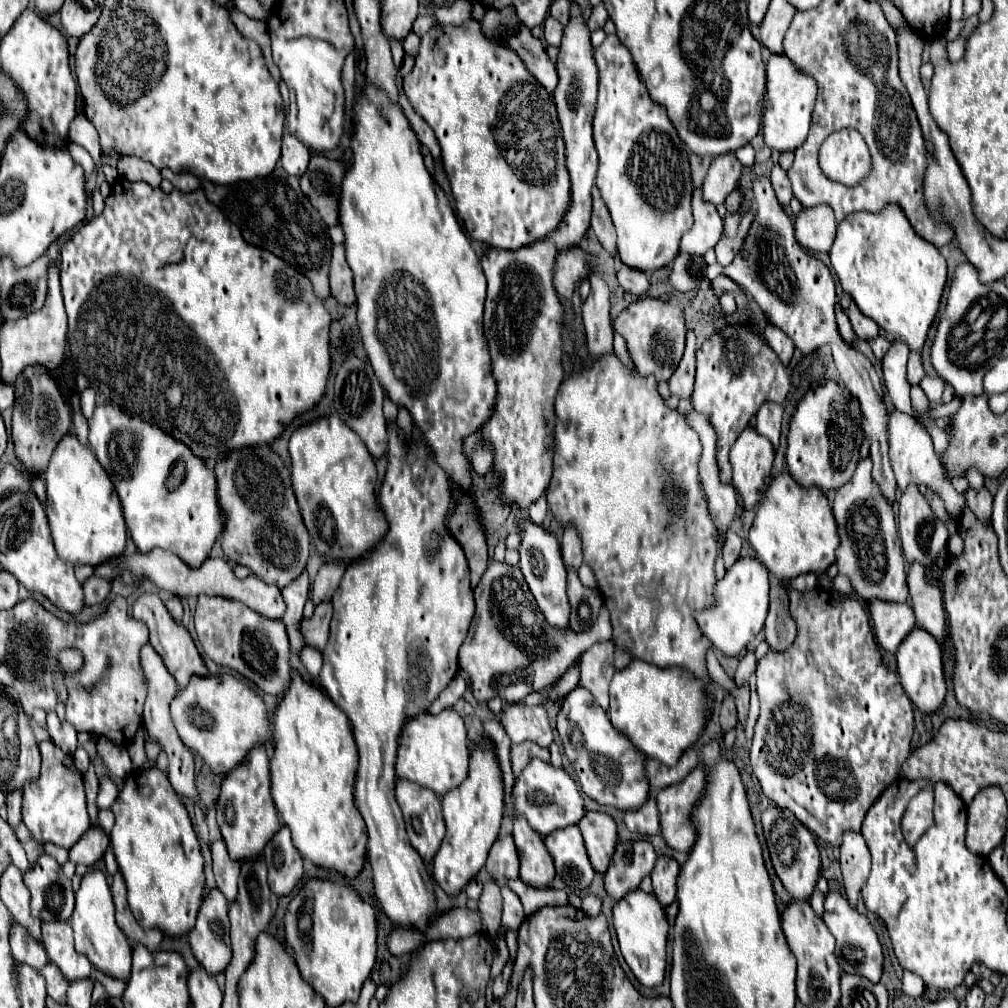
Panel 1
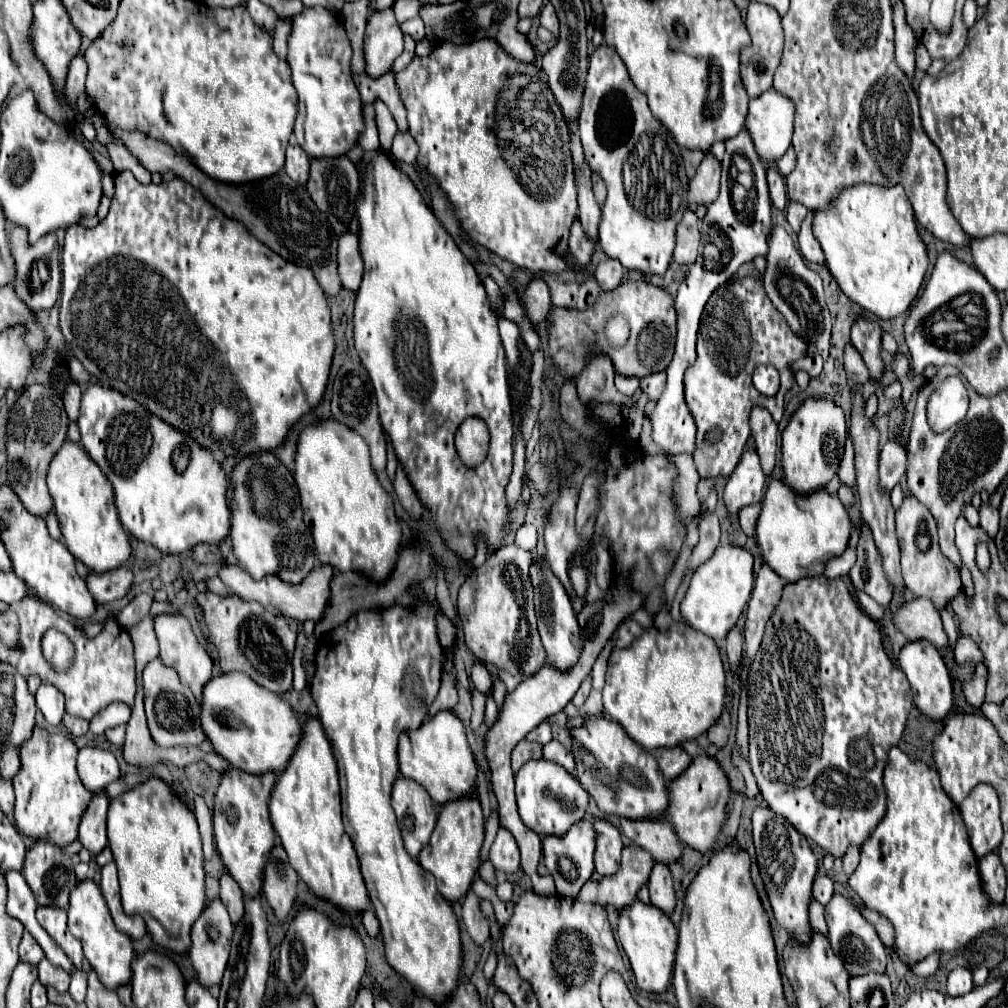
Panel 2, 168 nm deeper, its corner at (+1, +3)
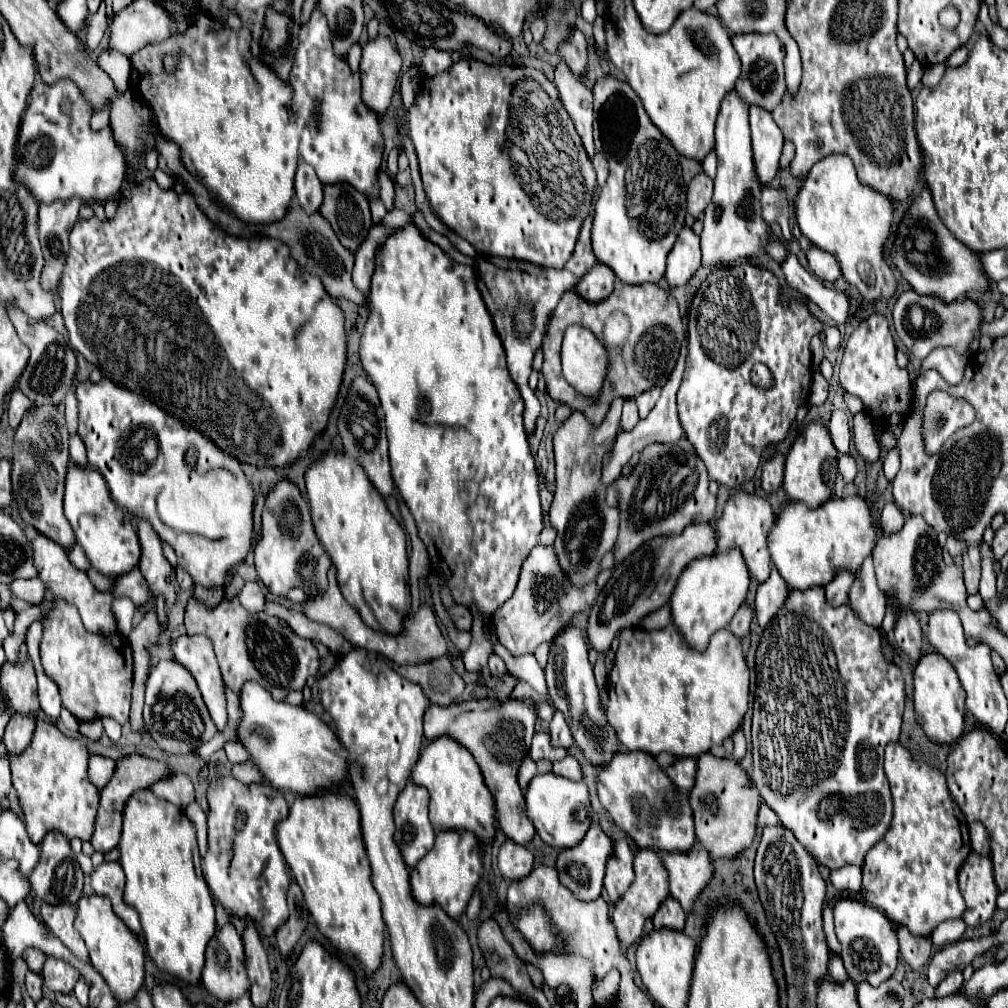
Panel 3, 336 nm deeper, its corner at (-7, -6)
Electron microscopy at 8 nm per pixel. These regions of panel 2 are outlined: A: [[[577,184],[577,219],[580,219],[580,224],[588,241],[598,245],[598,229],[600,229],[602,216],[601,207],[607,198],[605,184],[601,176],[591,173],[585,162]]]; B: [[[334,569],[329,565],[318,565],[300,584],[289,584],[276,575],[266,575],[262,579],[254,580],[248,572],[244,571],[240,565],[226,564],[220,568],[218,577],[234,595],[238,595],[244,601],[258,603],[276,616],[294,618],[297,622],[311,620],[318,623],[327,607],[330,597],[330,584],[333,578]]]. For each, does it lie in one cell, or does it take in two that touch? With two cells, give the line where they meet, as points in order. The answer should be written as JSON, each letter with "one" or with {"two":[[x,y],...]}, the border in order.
{"A":{"two":[[592,174],[590,176],[592,194],[595,201],[601,206]]},"B":"one"}

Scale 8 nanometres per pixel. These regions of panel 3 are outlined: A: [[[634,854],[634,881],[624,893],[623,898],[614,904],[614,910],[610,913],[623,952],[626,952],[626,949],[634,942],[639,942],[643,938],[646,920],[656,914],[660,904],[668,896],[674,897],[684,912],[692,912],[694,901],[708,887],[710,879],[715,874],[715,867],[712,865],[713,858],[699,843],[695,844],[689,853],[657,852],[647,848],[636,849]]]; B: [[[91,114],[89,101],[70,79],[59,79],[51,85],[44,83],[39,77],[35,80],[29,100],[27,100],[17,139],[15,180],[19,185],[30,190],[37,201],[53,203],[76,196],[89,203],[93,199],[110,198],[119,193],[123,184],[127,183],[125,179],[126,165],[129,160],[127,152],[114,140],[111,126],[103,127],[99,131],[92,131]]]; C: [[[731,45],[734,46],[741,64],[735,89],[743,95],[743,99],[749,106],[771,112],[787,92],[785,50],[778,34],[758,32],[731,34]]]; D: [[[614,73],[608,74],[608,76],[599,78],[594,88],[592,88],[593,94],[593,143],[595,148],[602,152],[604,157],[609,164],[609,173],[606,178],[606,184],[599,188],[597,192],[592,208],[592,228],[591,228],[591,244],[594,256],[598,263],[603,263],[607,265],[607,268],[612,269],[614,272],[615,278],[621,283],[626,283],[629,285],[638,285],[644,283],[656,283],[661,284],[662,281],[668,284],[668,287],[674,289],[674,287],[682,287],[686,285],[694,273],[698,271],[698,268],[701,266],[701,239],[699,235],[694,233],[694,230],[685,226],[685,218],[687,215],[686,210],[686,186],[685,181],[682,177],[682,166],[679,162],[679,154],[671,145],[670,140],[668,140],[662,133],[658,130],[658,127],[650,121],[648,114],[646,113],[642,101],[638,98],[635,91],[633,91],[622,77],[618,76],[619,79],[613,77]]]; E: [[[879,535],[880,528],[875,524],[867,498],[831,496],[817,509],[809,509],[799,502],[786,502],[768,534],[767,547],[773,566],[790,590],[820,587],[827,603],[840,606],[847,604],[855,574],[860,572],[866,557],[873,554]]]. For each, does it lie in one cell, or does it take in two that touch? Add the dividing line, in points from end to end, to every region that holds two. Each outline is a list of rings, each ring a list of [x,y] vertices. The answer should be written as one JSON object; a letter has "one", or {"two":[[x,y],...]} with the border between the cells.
{"A":{"two":[[659,852],[668,876],[668,890],[671,895]]},"B":"one","C":"one","D":{"two":[[685,226],[678,233],[673,245],[666,254],[662,280]]},"E":{"two":[[854,574],[841,569],[822,587]]}}

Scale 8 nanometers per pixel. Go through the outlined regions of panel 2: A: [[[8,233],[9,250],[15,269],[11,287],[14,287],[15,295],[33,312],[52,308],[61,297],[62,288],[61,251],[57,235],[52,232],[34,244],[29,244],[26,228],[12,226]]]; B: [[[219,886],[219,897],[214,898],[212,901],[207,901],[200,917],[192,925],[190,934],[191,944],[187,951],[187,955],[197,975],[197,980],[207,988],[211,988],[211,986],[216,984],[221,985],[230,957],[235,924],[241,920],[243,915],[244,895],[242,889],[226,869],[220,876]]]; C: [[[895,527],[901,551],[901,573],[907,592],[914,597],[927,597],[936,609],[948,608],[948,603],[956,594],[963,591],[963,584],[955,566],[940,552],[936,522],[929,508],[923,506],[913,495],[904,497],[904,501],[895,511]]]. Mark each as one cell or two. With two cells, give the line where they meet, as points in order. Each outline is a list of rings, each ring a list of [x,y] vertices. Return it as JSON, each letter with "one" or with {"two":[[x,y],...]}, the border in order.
{"A":"one","B":{"two":[[219,897],[218,899],[225,907],[230,921],[234,925]]},"C":"one"}

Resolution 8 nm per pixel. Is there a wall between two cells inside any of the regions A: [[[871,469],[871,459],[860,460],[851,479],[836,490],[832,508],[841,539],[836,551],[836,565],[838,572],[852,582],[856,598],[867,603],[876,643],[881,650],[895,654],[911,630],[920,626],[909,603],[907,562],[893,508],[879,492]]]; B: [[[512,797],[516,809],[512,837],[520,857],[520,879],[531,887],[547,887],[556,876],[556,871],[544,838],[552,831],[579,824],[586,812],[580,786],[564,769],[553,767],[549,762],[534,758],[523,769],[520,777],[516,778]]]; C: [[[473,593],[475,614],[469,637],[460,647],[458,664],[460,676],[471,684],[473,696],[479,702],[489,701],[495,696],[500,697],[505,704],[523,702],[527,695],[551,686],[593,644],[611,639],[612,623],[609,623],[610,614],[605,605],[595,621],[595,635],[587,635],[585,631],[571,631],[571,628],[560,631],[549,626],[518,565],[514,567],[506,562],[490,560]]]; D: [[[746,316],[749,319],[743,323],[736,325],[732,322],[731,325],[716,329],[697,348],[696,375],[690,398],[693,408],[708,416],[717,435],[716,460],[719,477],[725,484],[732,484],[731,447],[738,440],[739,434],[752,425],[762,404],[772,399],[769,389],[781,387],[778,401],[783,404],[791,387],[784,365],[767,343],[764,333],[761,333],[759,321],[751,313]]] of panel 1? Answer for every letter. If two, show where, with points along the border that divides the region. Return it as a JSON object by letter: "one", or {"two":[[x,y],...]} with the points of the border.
{"A":{"two":[[908,602],[873,598],[868,603]]},"B":{"two":[[516,812],[529,825],[543,838]]},"C":"one","D":"one"}

